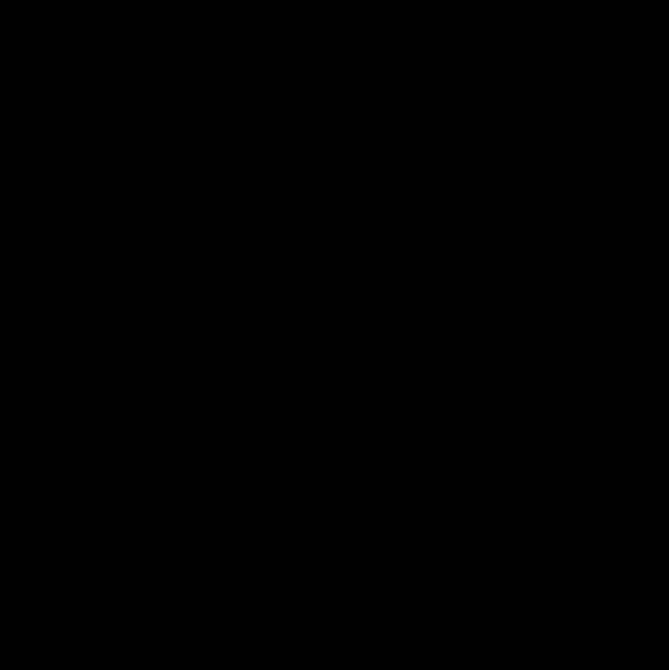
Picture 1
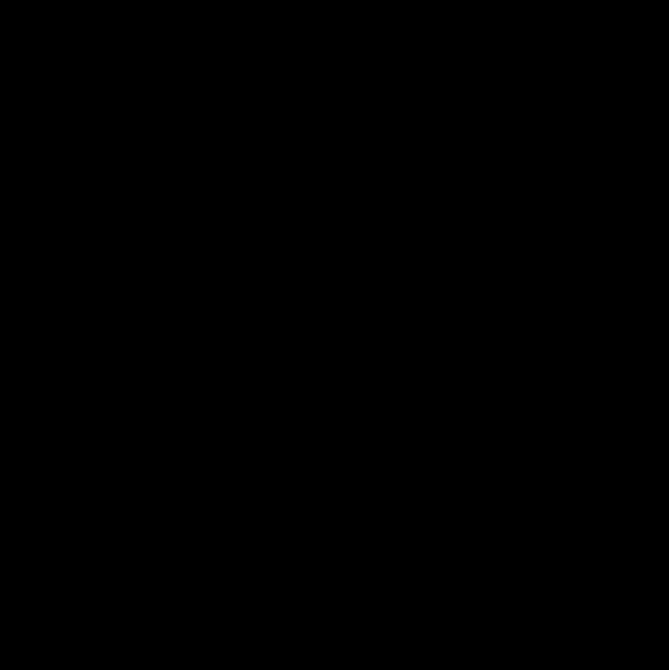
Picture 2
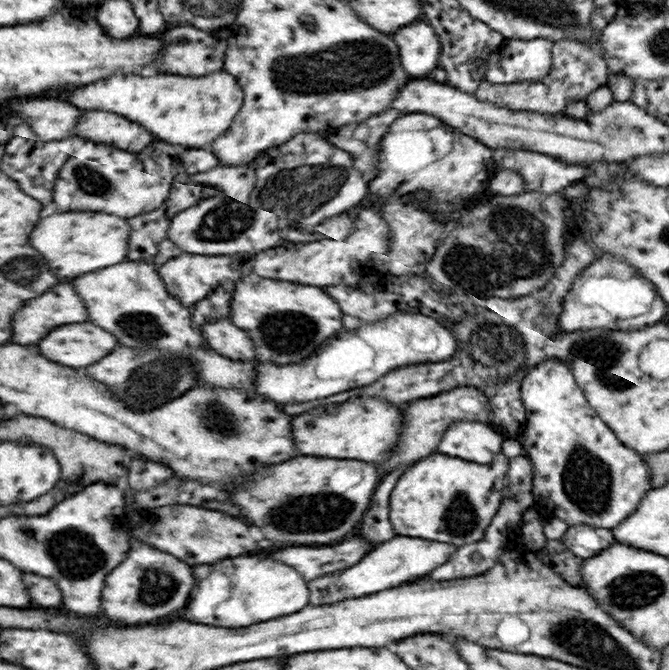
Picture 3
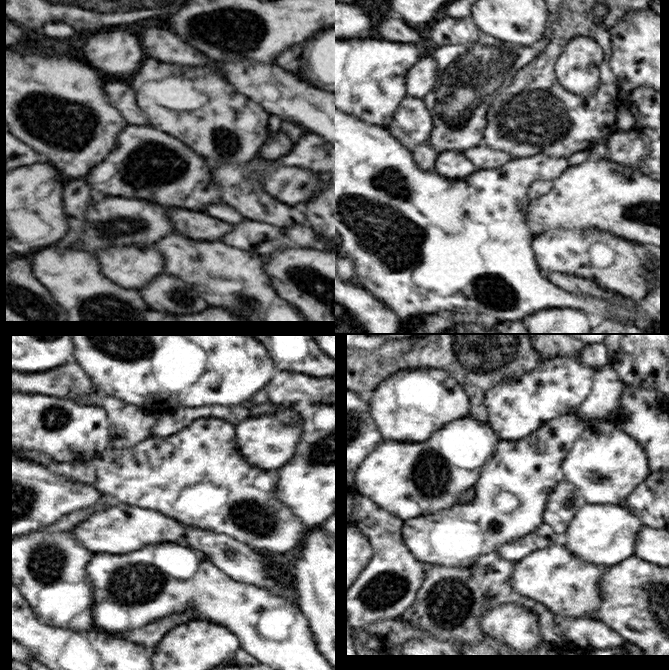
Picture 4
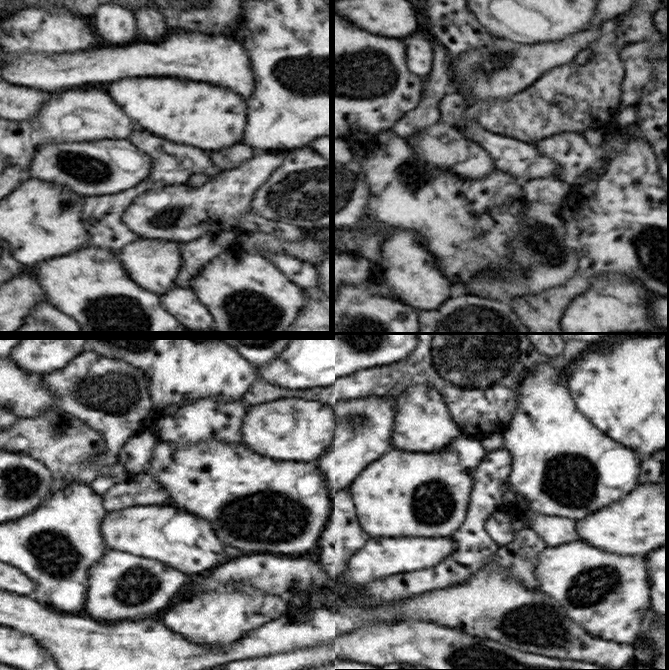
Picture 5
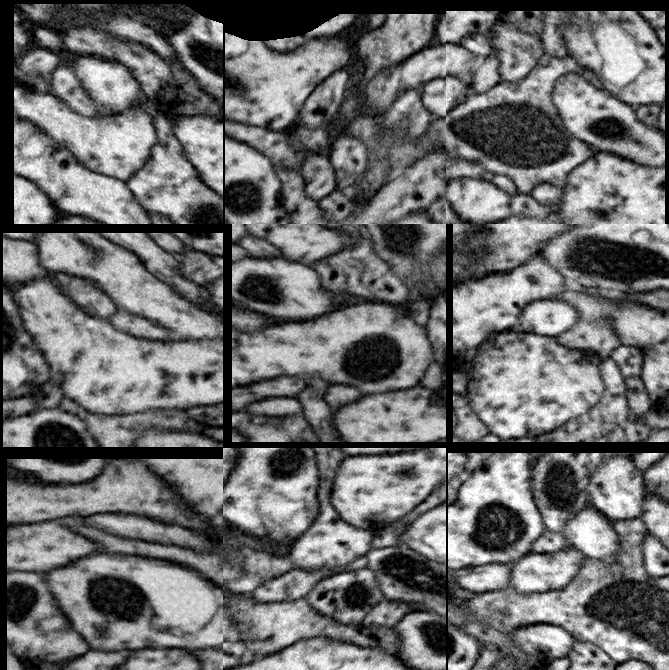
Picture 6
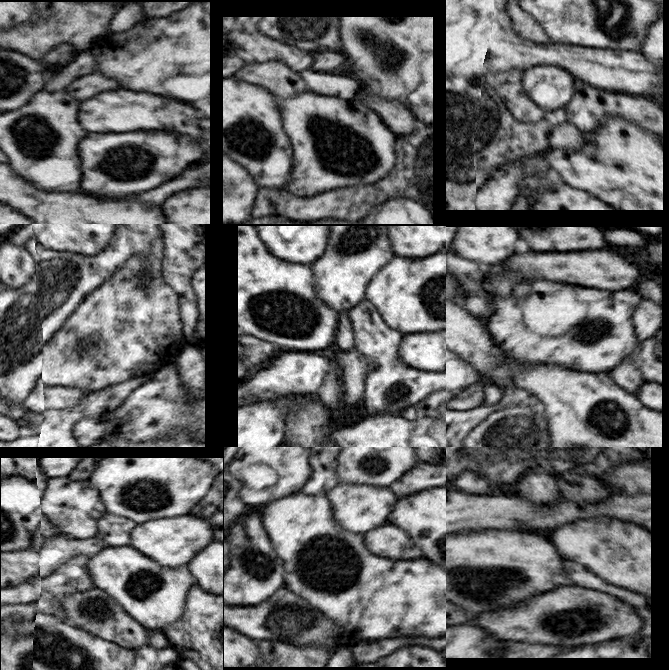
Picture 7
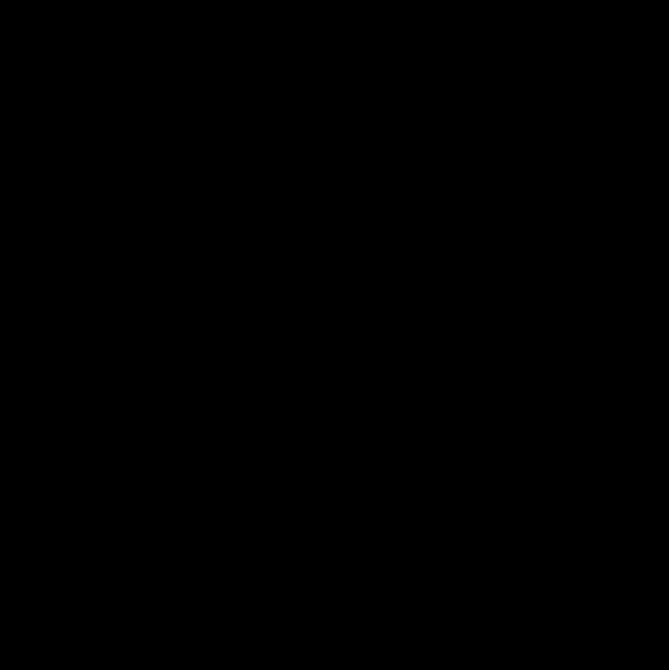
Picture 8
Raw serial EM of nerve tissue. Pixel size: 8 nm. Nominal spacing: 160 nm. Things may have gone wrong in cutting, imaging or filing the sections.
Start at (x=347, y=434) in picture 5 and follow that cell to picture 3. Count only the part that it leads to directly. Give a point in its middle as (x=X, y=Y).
(x=424, y=422)

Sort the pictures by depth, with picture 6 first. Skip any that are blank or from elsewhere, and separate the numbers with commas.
6, 4, 7, 5, 3

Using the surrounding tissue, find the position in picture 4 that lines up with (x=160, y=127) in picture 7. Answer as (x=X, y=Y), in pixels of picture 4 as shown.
(x=174, y=545)

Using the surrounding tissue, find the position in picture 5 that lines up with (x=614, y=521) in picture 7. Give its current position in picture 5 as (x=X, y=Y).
(x=173, y=75)

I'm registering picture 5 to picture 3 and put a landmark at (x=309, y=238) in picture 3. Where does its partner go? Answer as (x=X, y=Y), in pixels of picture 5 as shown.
(x=294, y=223)

